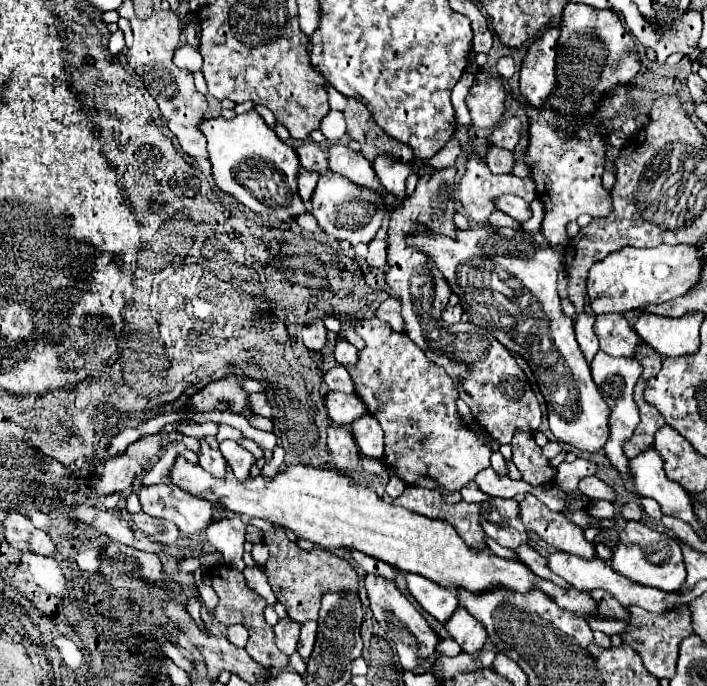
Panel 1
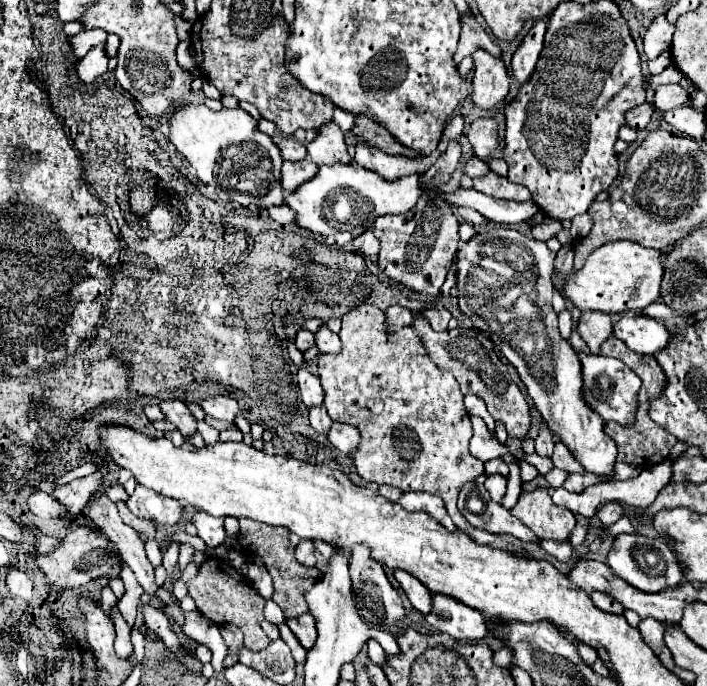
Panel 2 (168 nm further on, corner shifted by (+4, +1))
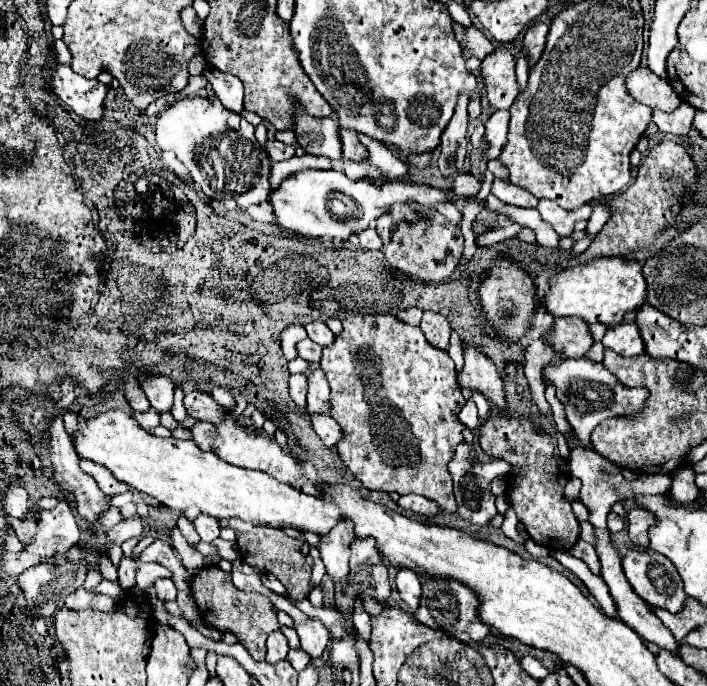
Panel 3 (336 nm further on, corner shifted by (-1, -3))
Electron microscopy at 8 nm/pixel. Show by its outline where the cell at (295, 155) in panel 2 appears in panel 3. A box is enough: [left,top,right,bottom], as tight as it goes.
[266,141,296,161]

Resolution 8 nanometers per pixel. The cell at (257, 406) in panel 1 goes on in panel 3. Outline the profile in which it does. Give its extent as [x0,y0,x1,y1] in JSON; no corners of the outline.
[184,391,226,425]

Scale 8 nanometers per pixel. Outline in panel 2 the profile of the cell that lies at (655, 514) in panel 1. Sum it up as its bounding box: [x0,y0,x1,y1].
[577,353,641,425]

